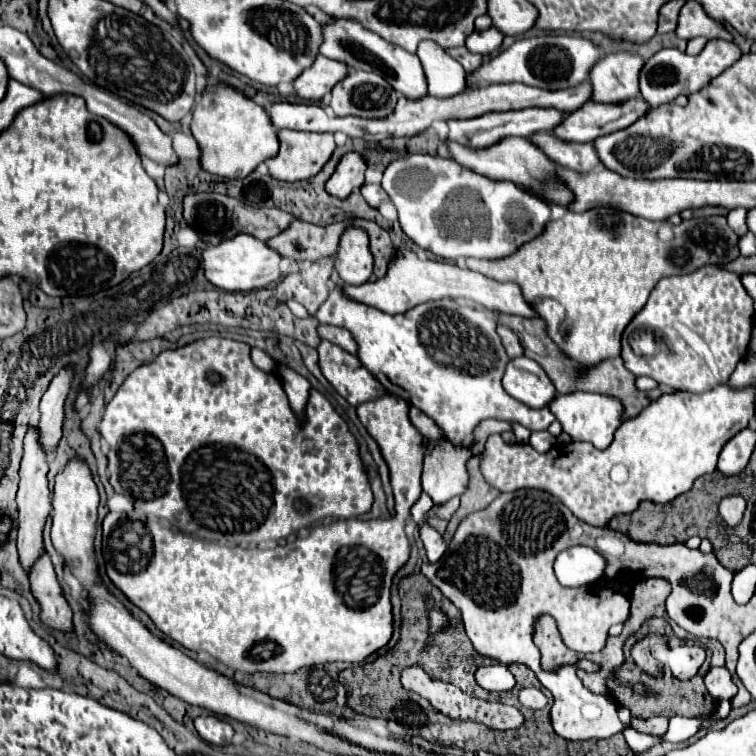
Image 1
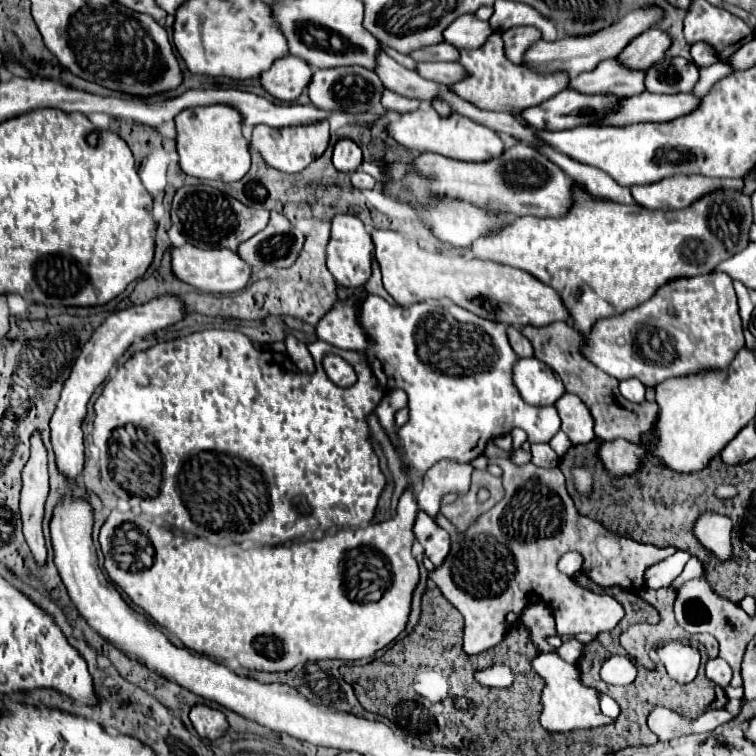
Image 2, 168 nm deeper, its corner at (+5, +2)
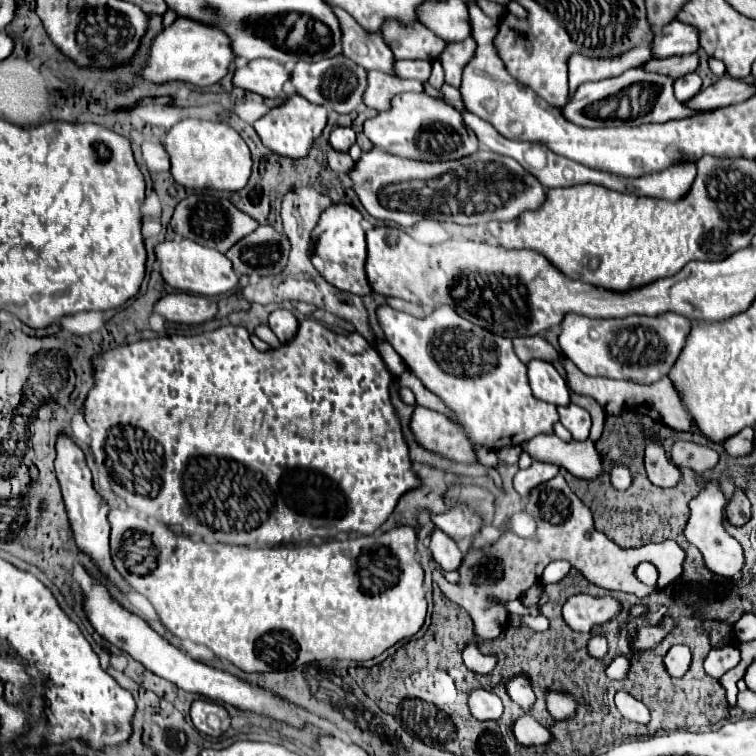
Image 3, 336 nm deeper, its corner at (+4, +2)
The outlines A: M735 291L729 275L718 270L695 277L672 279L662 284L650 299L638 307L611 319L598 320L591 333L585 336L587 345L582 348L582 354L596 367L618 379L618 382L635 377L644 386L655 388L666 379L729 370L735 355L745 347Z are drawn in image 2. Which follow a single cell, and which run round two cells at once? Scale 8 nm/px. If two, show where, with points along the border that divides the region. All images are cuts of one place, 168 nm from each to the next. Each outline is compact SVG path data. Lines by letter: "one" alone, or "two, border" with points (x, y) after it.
A: one

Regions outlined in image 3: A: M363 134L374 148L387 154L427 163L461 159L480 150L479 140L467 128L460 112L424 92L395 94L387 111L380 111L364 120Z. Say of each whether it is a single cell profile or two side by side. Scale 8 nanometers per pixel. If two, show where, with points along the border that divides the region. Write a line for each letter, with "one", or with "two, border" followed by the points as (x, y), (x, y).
A: one

